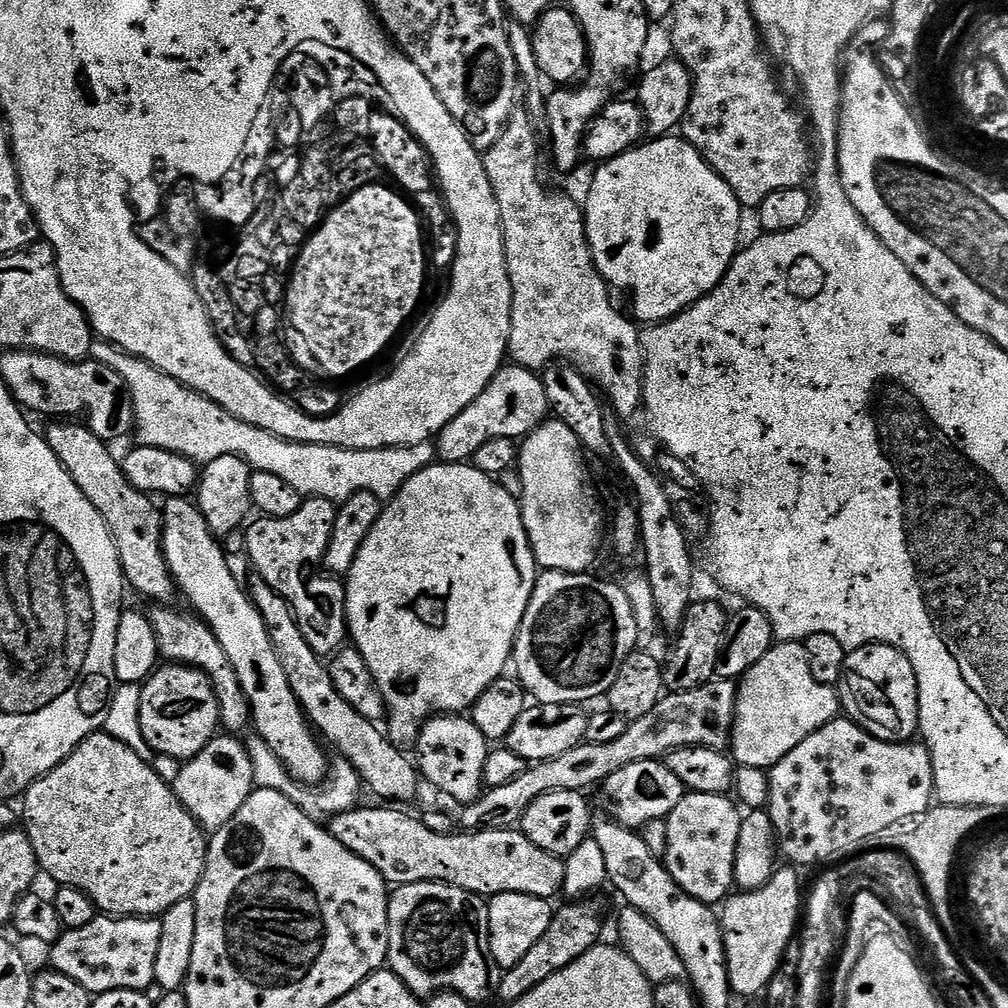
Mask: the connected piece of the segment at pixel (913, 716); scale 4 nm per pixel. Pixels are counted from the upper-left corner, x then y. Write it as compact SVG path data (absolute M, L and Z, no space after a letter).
M867 644L851 649L844 658L844 675L838 685L838 695L843 711L859 722L874 738L891 744L907 744L917 735L920 727L920 687L916 681L914 666L894 646Z

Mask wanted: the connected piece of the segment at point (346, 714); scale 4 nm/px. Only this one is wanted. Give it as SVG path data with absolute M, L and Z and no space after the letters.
M253 580L252 588L250 584L252 601L266 622L266 634L270 634L274 650L278 650L278 662L282 662L282 670L286 670L286 678L290 681L290 690L294 690L294 698L298 698L300 709L309 723L325 741L330 740L340 751L339 755L357 772L367 791L369 788L374 795L381 796L384 802L414 799L422 785L417 765L413 761L411 764L404 757L407 755L394 747L381 729L381 733L376 729L379 727L373 721L362 718L362 714L358 714L358 710L354 710L354 706L346 702L342 694L338 694L334 678L328 672L328 664L314 651L310 642L306 642L306 634L298 626L291 606L265 580Z

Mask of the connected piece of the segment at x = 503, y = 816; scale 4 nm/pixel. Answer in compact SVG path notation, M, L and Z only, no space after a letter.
M713 678L699 686L688 686L683 690L673 691L673 696L665 695L660 703L642 718L631 721L620 733L617 740L608 744L595 742L581 742L576 748L566 750L566 754L558 754L558 758L550 758L533 763L525 767L522 774L518 774L506 786L488 788L474 803L467 805L464 812L464 828L468 830L487 830L489 828L515 829L519 825L520 817L538 797L547 792L579 792L588 790L591 784L603 785L622 766L630 766L634 762L643 760L660 760L675 752L679 748L709 748L712 751L724 752L729 747L732 738L732 723L736 720L737 685L730 680Z

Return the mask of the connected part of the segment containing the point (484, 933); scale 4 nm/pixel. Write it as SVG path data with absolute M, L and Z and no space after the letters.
M429 882L426 884L401 884L391 889L388 898L388 959L387 967L397 978L408 987L415 996L421 998L431 998L440 992L456 992L462 998L466 998L470 1002L476 1000L484 1000L488 996L488 991L493 991L494 976L492 980L493 961L490 959L488 950L488 906L481 897L475 892L465 892L462 888L456 888L452 884L437 884Z

